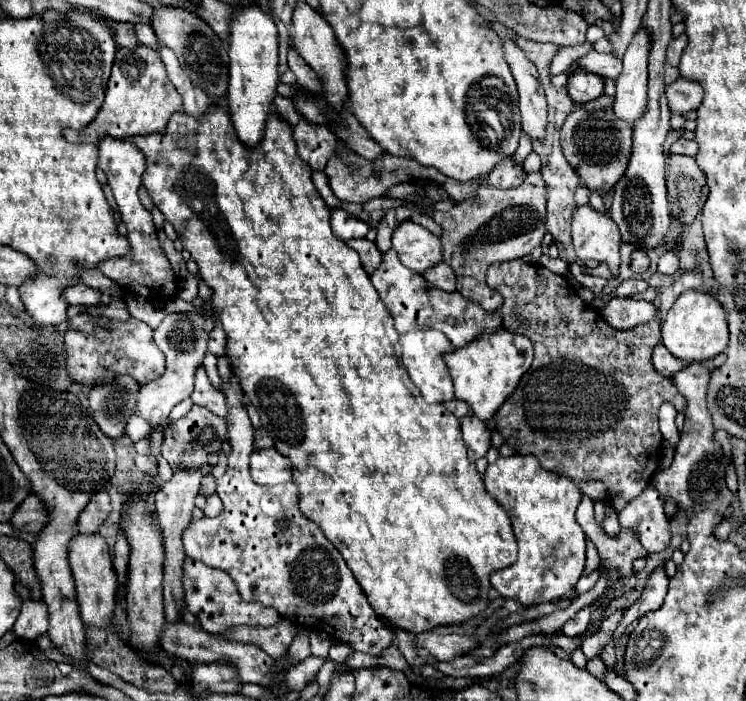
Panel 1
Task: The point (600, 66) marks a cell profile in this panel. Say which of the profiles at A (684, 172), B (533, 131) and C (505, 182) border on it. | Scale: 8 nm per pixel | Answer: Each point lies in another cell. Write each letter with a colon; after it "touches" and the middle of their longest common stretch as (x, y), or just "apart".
A: apart
B: apart
C: apart

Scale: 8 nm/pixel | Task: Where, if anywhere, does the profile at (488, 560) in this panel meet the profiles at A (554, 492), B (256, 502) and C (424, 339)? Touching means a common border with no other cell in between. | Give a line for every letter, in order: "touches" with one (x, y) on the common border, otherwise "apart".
A: touches (510, 524)
B: touches (340, 556)
C: touches (410, 377)

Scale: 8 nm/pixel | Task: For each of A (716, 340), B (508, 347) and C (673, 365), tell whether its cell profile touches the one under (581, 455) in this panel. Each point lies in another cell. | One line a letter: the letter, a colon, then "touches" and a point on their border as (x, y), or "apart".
A: touches (660, 329)
B: touches (526, 371)
C: touches (653, 364)

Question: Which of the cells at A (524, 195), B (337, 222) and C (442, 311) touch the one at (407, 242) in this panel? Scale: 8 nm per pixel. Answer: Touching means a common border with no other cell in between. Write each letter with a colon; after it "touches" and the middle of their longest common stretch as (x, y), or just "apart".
A: touches (442, 248)
B: apart
C: touches (405, 264)

